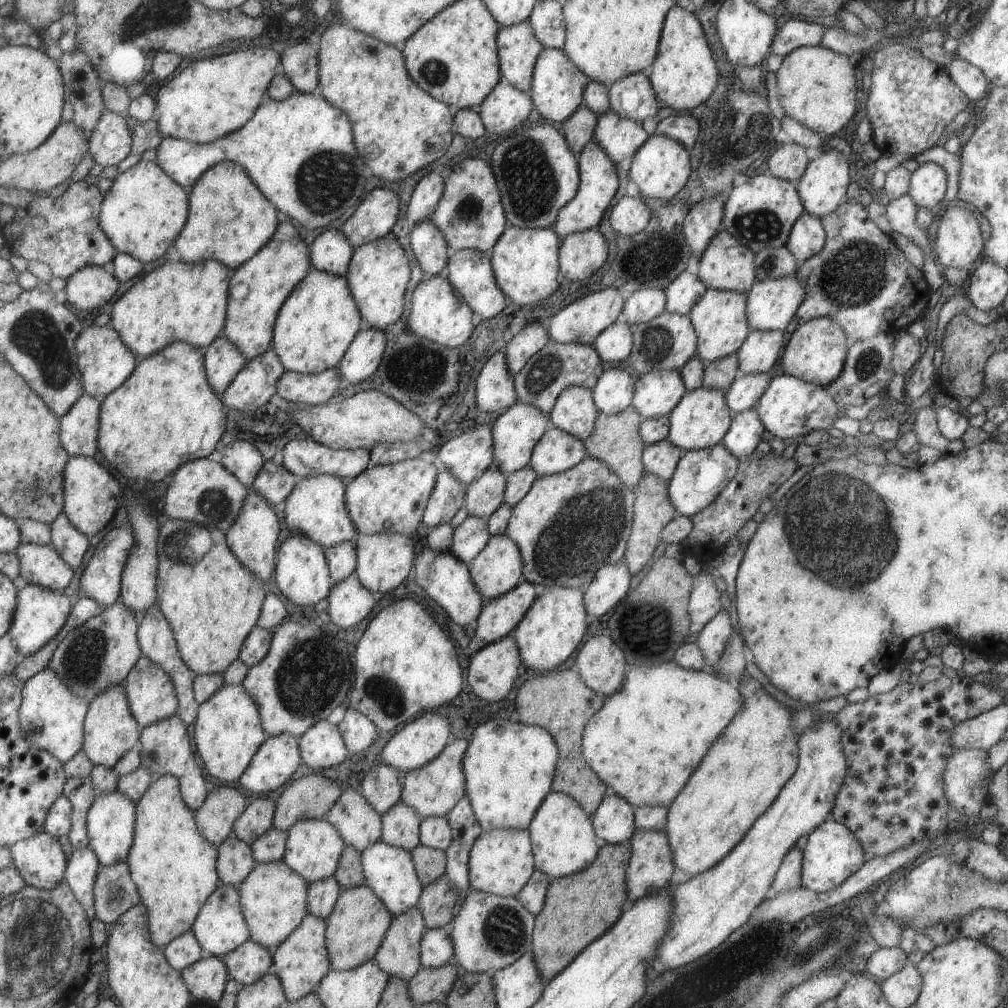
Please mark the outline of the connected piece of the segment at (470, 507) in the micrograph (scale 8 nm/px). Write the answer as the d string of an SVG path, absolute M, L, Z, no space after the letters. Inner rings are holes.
M496 467L486 468L465 488L464 506L469 515L487 518L504 502L505 474Z

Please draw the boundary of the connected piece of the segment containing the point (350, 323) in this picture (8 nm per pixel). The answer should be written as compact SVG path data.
M310 268L279 307L272 346L285 371L313 374L337 367L363 325L345 277Z

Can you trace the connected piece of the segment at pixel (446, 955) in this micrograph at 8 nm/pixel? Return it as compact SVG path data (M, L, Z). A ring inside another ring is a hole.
M443 928L425 929L420 938L420 964L425 968L439 968L451 962L452 938Z

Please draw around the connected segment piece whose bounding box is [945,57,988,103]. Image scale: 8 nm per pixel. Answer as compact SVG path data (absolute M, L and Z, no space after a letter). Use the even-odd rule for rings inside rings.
M955 57L946 67L951 80L961 89L970 103L983 98L987 94L985 75L966 60Z

